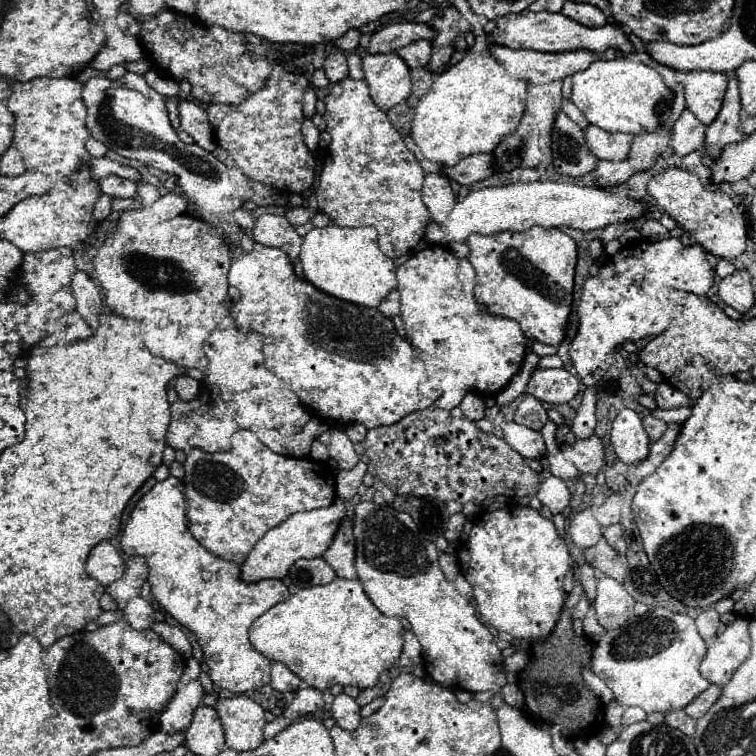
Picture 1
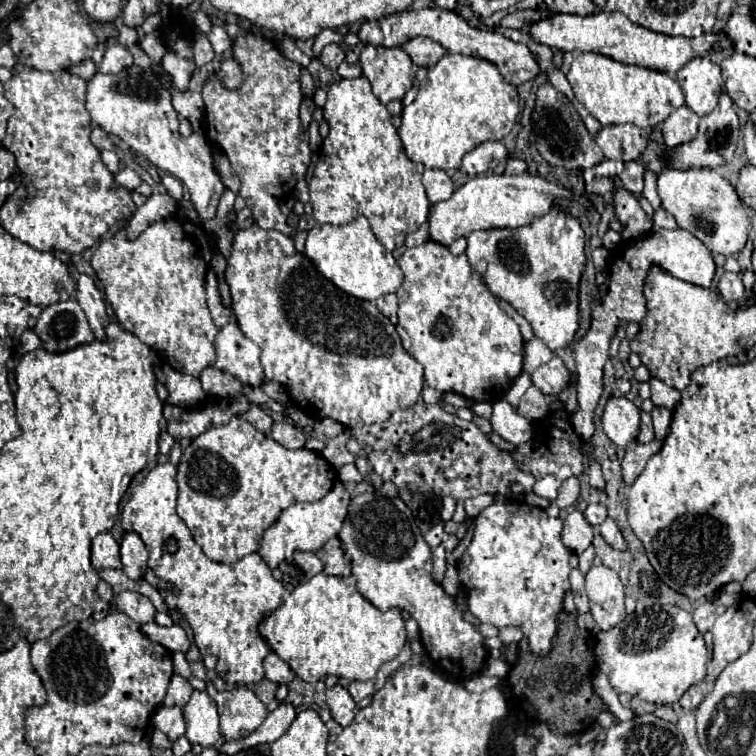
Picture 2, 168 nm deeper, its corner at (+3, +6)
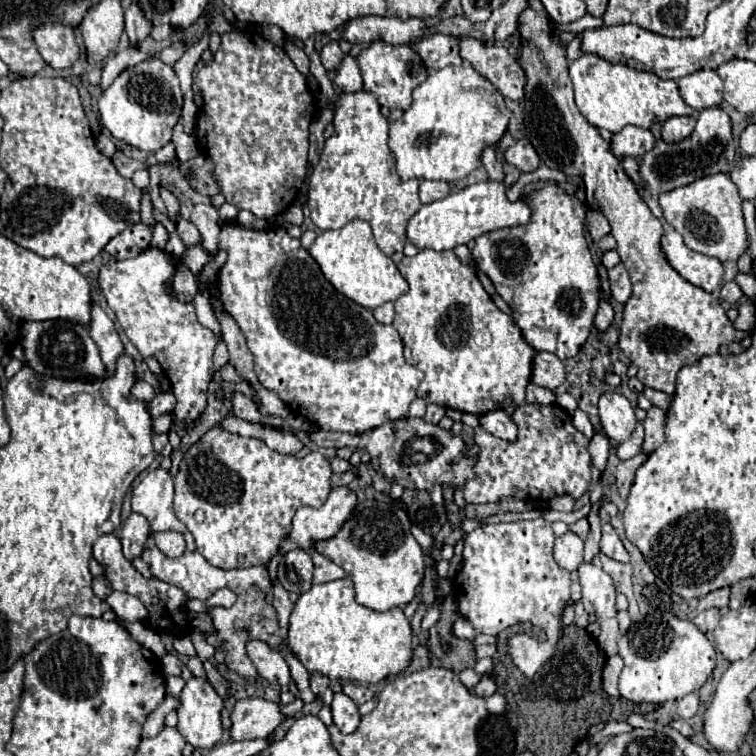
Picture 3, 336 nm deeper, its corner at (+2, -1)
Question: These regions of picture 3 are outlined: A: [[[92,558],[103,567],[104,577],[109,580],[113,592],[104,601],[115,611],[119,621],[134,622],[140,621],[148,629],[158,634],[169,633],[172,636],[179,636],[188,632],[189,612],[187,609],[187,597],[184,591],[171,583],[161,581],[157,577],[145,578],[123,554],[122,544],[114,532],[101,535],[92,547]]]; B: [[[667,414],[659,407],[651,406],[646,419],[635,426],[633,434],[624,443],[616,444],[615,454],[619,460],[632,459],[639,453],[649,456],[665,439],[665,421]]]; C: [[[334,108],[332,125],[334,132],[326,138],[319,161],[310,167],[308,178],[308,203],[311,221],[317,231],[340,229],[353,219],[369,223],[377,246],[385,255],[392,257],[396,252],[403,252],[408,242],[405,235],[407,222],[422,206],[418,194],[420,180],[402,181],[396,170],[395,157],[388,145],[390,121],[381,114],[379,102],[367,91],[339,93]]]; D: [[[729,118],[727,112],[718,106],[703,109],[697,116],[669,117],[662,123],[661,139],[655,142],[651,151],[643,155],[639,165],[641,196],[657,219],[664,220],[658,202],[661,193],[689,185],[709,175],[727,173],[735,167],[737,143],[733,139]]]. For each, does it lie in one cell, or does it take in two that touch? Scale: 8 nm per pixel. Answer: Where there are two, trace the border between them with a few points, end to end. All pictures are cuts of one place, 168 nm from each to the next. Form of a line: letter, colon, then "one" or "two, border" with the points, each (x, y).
A: two, border (113, 590), (123, 590), (137, 597), (147, 611), (146, 616), (141, 621)
B: two, border (642, 423), (643, 439), (640, 445), (641, 452)
C: one
D: two, border (697, 116), (694, 127), (685, 138), (676, 142), (667, 142), (661, 139)

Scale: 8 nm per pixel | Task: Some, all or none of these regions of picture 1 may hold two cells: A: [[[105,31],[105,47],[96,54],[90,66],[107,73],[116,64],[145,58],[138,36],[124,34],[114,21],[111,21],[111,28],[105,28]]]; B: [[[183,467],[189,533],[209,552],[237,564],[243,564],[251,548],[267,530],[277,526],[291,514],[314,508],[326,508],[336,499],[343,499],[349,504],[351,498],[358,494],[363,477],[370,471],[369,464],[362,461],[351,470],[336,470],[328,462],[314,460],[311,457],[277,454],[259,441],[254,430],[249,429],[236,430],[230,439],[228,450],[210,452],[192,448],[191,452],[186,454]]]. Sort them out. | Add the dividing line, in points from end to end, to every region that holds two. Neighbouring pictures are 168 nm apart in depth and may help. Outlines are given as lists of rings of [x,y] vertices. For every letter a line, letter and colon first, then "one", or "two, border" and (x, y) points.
A: one
B: two, border (337, 470), (335, 473), (335, 492), (338, 498)

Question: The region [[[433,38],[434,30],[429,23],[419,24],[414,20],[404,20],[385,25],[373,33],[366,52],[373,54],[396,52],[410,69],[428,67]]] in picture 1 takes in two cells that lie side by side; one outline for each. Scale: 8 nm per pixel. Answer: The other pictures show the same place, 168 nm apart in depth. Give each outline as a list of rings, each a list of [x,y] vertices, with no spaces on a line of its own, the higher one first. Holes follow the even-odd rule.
[[[400,21],[398,23],[385,25],[383,28],[372,34],[369,47],[366,52],[373,54],[386,54],[400,50],[406,44],[414,40],[434,38],[434,30],[429,23]]]
[[[414,40],[400,48],[400,50],[396,50],[396,54],[403,58],[410,69],[428,67],[432,54],[431,40]]]

